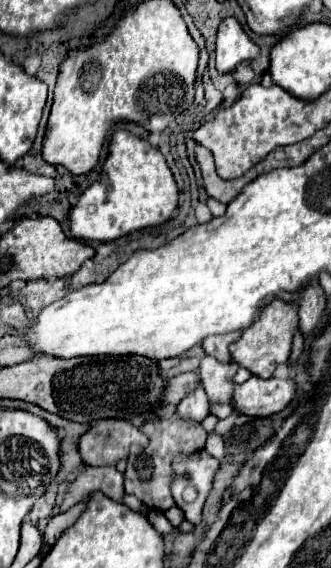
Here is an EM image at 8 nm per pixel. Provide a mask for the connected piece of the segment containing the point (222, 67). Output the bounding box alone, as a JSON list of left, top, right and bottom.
[216,17,260,73]

